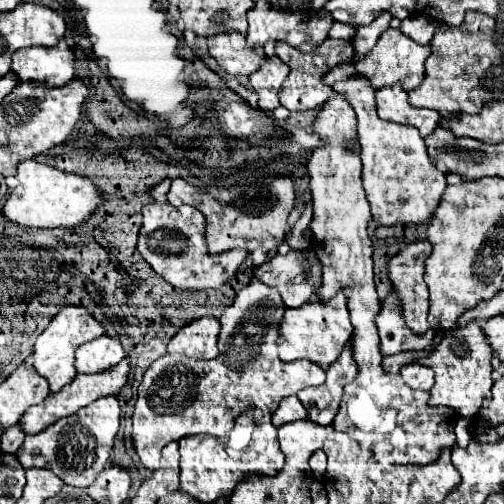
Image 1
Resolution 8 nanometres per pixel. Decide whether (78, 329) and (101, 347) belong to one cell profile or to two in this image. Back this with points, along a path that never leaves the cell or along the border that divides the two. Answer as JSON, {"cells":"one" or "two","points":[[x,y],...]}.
{"cells":"two","points":[[77,373],[75,351],[78,349],[78,346],[105,334]]}

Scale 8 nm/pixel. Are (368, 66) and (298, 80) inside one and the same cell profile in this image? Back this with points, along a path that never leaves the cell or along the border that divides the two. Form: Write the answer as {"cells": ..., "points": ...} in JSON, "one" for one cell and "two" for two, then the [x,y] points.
{"cells":"two","points":[[332,86],[325,83],[326,74],[329,74],[329,71],[333,70],[338,64],[344,63],[347,59],[353,57]]}

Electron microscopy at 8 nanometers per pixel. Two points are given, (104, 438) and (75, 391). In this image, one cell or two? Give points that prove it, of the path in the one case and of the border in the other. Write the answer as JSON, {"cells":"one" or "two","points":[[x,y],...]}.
{"cells":"two","points":[[27,435],[39,434],[50,426],[51,423],[56,422],[60,418],[75,414],[84,406],[95,402],[98,398],[109,395],[118,396]]}

